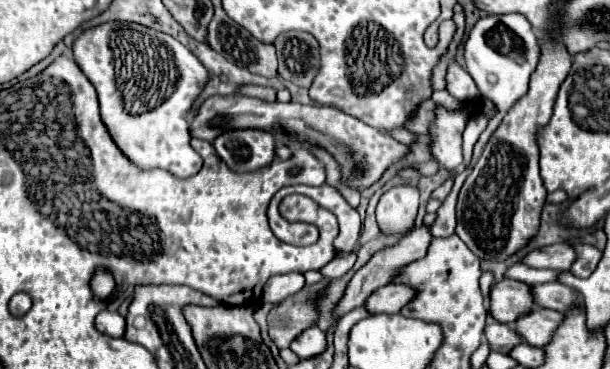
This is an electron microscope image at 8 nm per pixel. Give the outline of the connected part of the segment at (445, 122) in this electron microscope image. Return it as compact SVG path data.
M440 106L436 108L436 120L432 124L432 154L440 166L454 170L462 164L462 132L472 114L472 106L458 112L448 112Z

